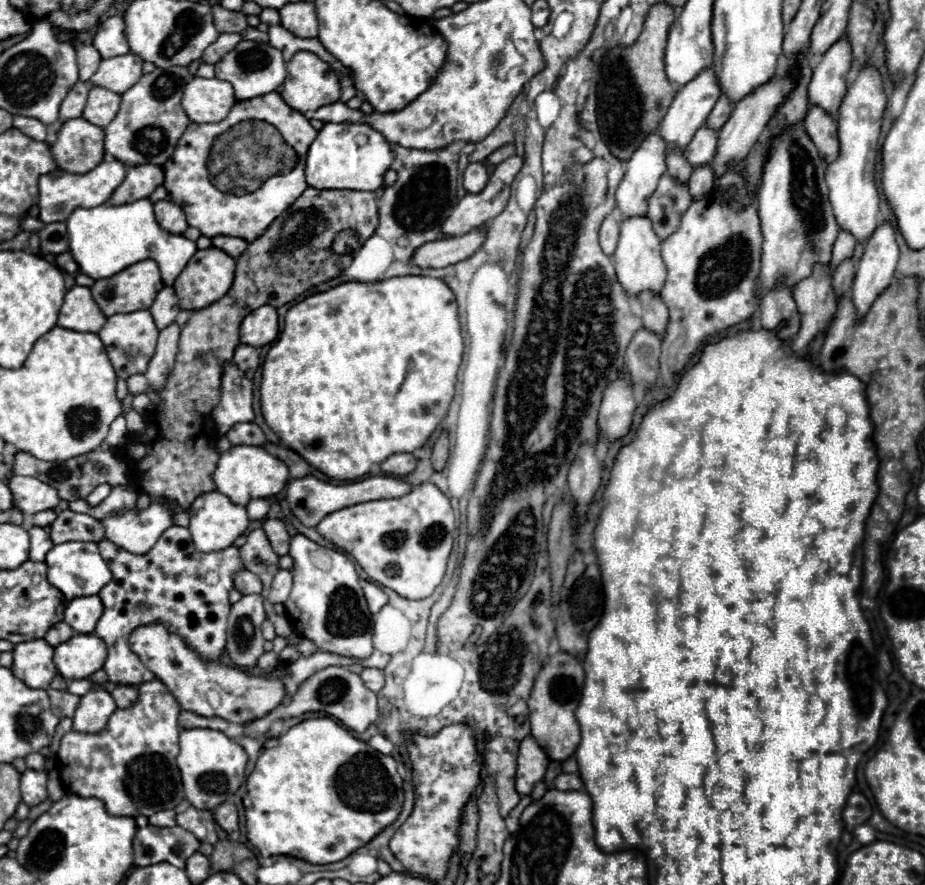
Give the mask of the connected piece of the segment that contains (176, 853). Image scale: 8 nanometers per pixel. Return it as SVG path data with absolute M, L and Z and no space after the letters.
M148 824L134 836L134 864L150 866L168 862L176 868L184 868L186 860L198 852L198 848L198 838L180 826L158 828Z

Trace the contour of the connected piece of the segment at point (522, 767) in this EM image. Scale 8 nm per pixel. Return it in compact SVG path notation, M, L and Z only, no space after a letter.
M528 736L520 742L518 772L516 772L516 792L520 796L528 796L532 792L532 788L538 782L542 782L548 762L550 760L548 760L546 752L536 744L536 740L532 736Z

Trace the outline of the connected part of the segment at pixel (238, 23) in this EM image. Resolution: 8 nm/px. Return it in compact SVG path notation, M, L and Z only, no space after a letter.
M214 6L214 24L220 34L242 34L248 28L246 16L242 12L230 12L222 6Z

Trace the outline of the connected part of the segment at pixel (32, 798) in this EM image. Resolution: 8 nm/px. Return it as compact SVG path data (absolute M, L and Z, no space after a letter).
M26 770L20 780L20 790L22 790L22 800L28 806L36 806L40 802L48 800L48 790L46 790L48 774L44 770Z

